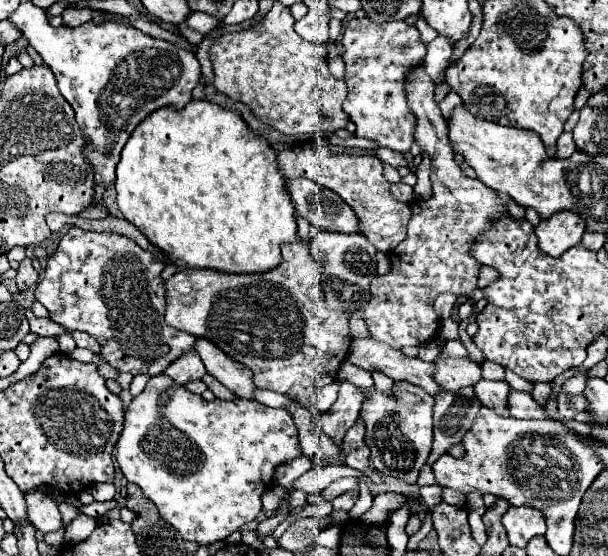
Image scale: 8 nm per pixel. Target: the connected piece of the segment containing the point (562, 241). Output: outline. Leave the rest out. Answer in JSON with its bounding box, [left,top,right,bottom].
[535,211,585,257]

